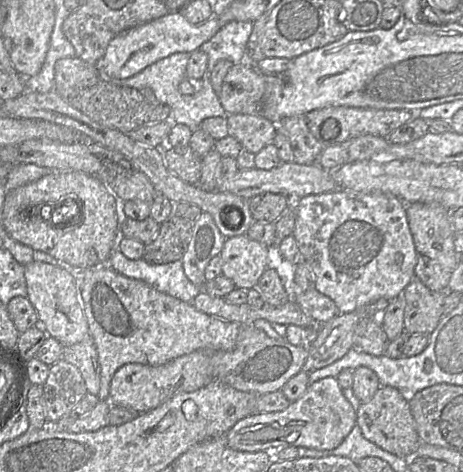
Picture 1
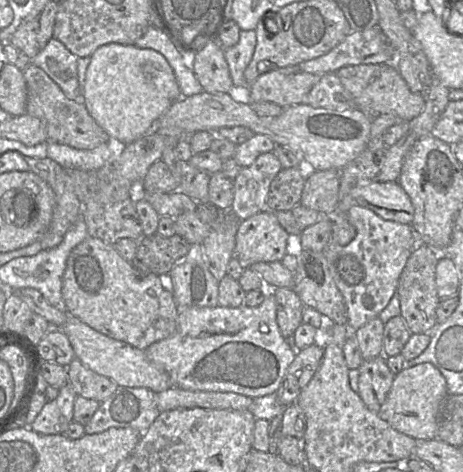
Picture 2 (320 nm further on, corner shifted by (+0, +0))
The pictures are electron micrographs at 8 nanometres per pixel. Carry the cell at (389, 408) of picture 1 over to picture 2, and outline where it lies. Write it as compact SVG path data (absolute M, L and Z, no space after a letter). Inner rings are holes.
M384 355L363 361L358 370L360 372L358 395L370 411L378 414L395 375L388 368Z

